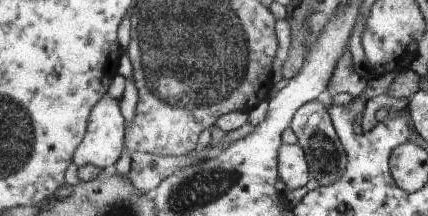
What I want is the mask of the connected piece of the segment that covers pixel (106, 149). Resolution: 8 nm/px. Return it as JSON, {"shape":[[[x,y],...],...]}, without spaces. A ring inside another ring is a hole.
{"shape":[[[106,95],[91,112],[87,134],[75,152],[74,162],[78,168],[93,164],[112,169],[125,152],[129,129],[118,101]]]}

